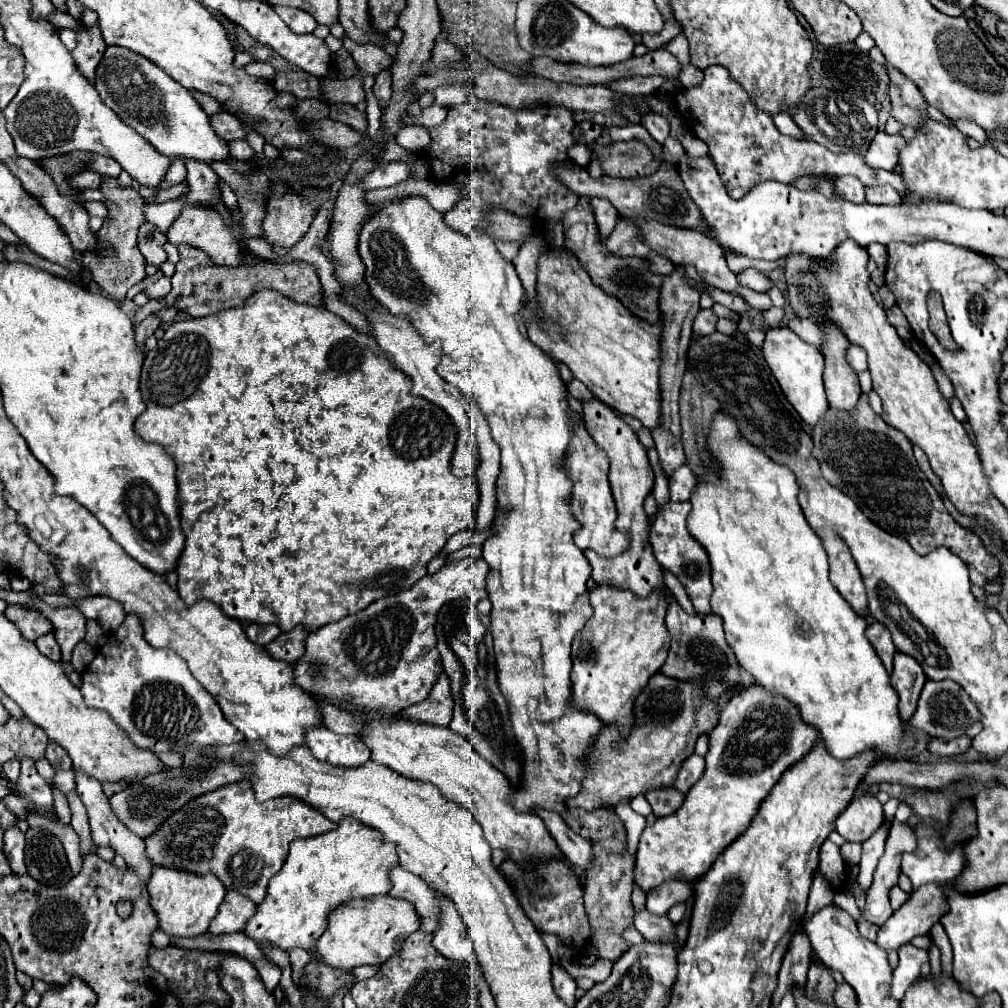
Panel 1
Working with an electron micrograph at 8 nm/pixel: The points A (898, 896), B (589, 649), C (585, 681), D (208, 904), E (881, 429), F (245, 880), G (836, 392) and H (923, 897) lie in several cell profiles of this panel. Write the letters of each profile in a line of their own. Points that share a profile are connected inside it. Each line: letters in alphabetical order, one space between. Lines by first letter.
A
B C
D
E
F
G
H

